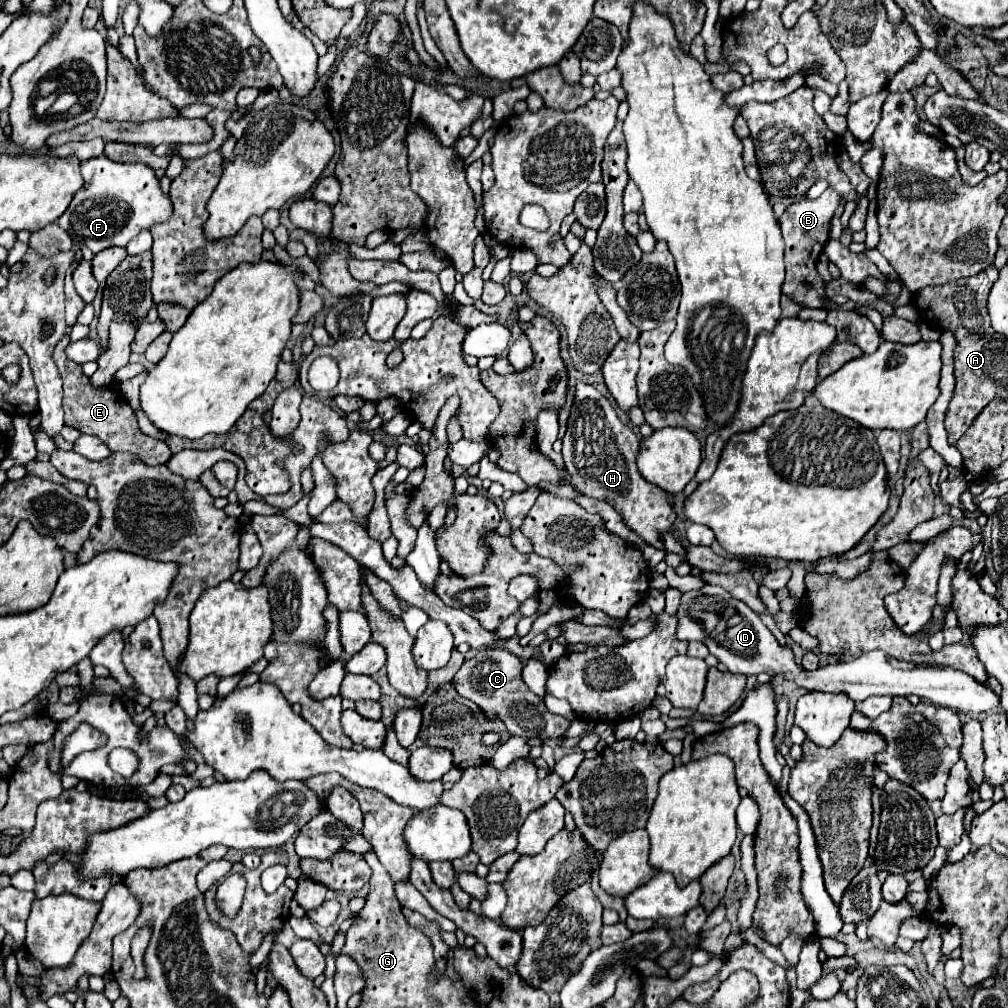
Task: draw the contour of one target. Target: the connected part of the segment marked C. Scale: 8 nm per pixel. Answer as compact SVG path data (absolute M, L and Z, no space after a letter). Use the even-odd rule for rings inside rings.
M483 650L477 656L465 660L465 664L455 672L451 684L455 686L457 694L475 702L485 716L491 720L501 720L513 736L541 740L561 738L571 724L567 718L551 714L543 700L527 688L521 678L519 658L507 650Z

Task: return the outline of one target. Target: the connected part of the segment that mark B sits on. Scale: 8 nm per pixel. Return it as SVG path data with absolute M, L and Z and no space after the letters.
M827 188L819 198L809 200L809 198L799 198L793 202L783 216L779 218L783 238L785 238L785 266L787 266L787 276L783 282L783 294L797 302L801 308L827 308L825 306L825 280L817 274L817 258L823 252L823 246L829 240L829 228L831 228L831 218L839 206L839 194Z

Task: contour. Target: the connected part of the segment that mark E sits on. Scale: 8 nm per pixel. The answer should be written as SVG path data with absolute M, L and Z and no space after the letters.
M65 336L57 348L55 348L55 364L63 376L63 406L65 406L65 424L77 428L81 434L97 436L101 438L111 452L131 452L135 456L141 458L141 462L147 462L147 466L159 466L159 464L167 464L167 460L171 458L171 450L165 442L159 442L151 436L145 436L139 428L137 428L137 416L133 412L133 408L129 406L129 402L125 400L125 396L113 388L113 386L103 386L103 388L93 388L91 378L83 374L81 364L69 360L65 356L65 346L69 344L69 336Z

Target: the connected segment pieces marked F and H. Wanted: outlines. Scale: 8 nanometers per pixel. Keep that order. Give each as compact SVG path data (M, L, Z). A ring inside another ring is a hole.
M97 156L81 162L81 176L85 184L73 196L71 206L57 224L69 232L73 244L87 246L93 254L111 246L125 246L143 228L169 220L173 212L171 200L161 192L159 180L149 166L119 164L105 156Z
M579 382L569 426L563 438L563 458L571 476L571 486L583 496L593 496L595 500L611 504L635 534L639 534L649 546L663 550L661 536L671 530L675 512L671 508L669 494L641 478L635 464L637 452L639 438L633 428L619 420L611 402L599 390L591 384Z

